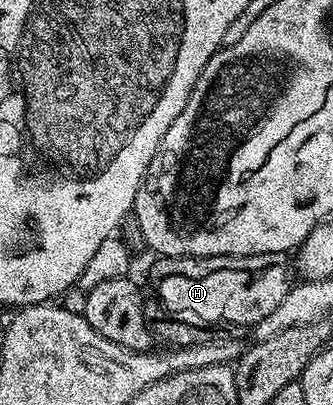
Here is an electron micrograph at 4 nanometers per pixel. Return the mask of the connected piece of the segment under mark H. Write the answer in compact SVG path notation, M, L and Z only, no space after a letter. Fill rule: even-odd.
M251 254L250 256L210 256L209 258L161 257L152 266L156 277L155 297L168 309L169 315L193 324L233 322L251 328L270 316L288 295L294 278L288 275L284 254Z

